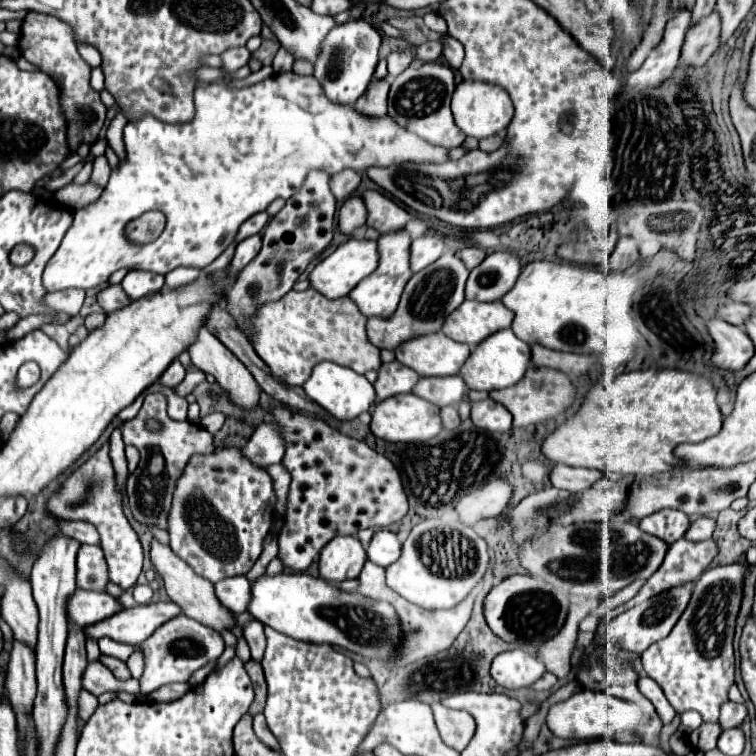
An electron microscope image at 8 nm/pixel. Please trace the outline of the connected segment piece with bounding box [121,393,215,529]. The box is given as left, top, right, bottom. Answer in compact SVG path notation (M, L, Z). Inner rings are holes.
M151 393L145 397L145 403L135 419L125 421L123 427L125 445L133 445L141 453L141 461L137 469L127 479L127 495L131 503L131 513L139 523L157 525L167 529L167 513L175 489L175 481L181 475L181 469L187 465L193 453L211 453L213 435L201 425L193 425L189 421L173 421L167 415L167 397L163 393ZM153 419L161 425L157 431L147 429L147 421Z

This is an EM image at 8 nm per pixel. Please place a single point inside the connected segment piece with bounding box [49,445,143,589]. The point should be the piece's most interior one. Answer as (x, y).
(90, 494)

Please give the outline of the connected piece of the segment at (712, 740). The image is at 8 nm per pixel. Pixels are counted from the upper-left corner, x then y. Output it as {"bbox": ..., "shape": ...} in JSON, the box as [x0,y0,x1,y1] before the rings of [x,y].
{"bbox":[689,723,721,751],"shape":[[[701,723],[695,731],[689,733],[689,741],[695,749],[709,751],[709,749],[715,749],[719,733],[721,733],[719,723]]]}

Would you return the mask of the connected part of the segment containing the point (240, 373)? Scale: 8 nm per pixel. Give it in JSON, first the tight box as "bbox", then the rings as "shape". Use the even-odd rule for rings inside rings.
{"bbox":[189,327,259,407],"shape":[[[205,327],[199,329],[195,343],[189,345],[189,355],[197,369],[201,369],[203,373],[215,375],[217,383],[223,387],[223,391],[229,395],[233,403],[241,407],[253,407],[259,403],[259,385],[257,381],[253,381],[253,375],[249,373],[249,369],[245,369],[245,365],[241,365],[241,361],[237,361],[237,357],[233,357],[233,353],[229,353],[229,349]]]}

